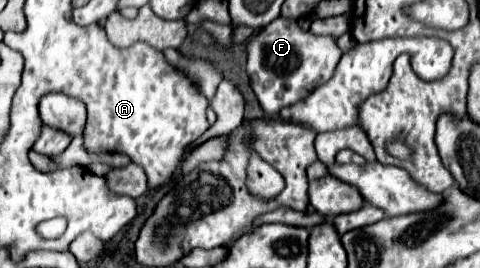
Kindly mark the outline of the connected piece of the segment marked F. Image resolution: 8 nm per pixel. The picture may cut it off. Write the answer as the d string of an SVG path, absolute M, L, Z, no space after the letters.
M278 17L270 25L266 25L256 37L252 37L246 45L248 49L248 75L250 83L260 83L262 109L266 115L278 115L284 107L290 107L302 99L306 99L312 89L324 85L340 61L342 53L336 45L334 37L320 37L306 33L298 27L296 19Z

